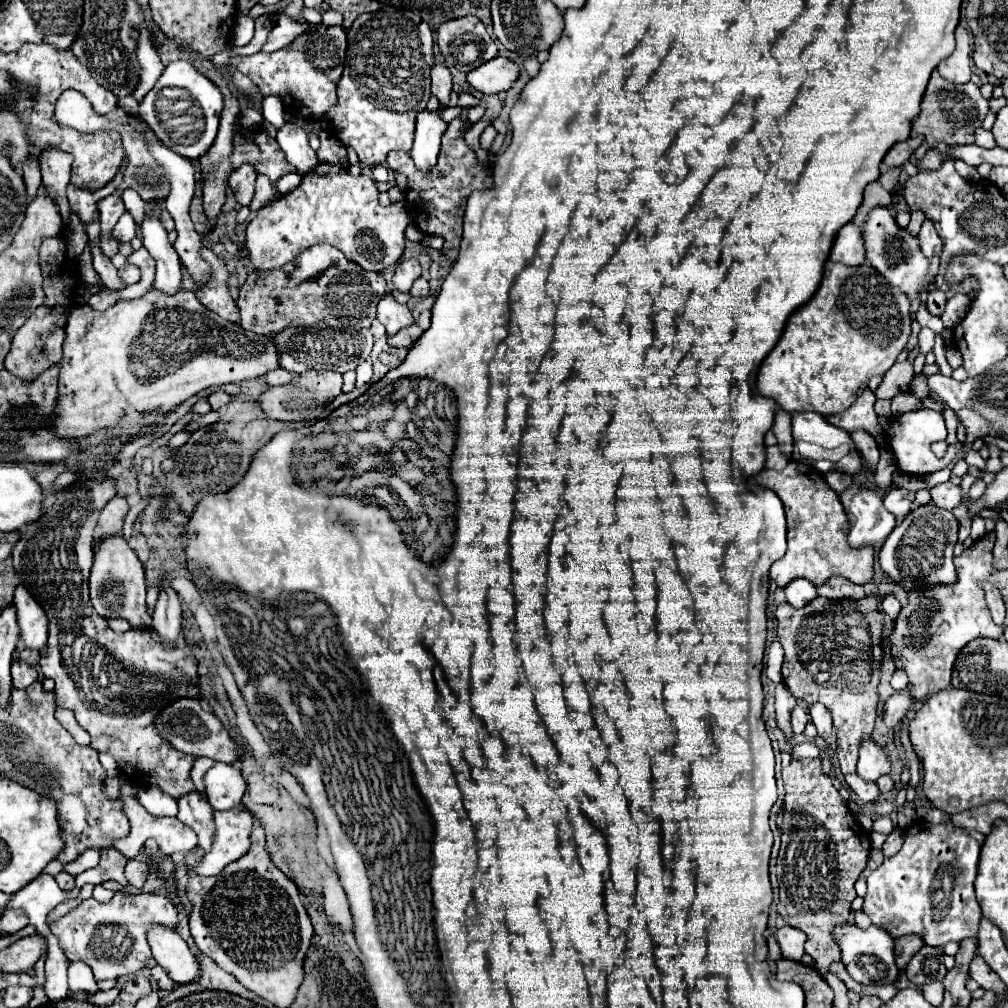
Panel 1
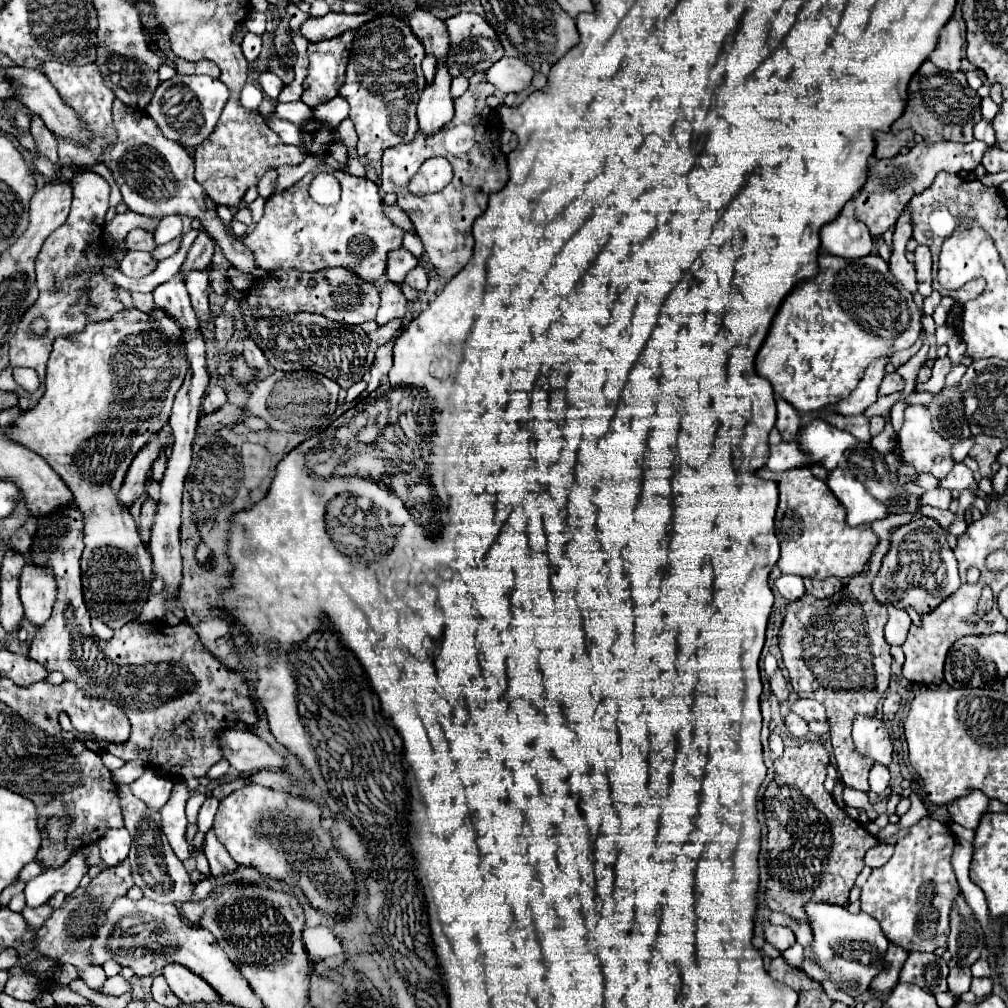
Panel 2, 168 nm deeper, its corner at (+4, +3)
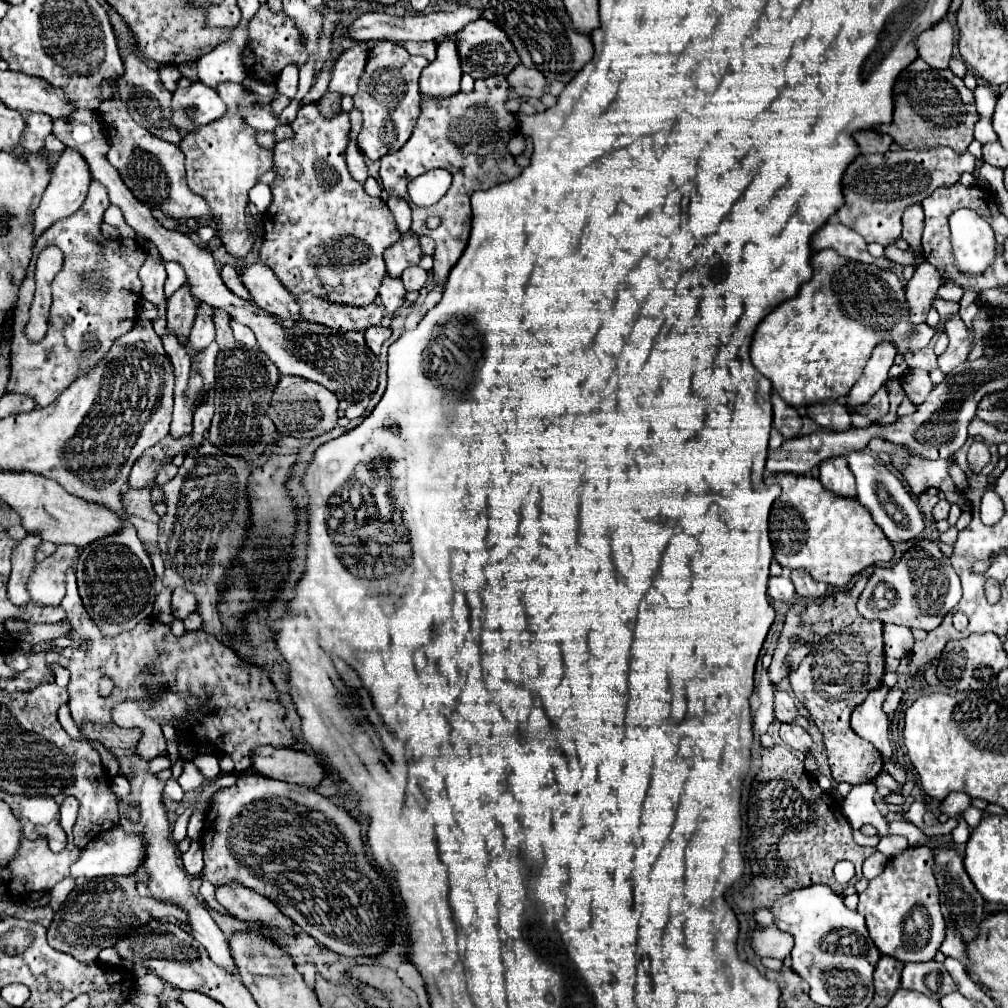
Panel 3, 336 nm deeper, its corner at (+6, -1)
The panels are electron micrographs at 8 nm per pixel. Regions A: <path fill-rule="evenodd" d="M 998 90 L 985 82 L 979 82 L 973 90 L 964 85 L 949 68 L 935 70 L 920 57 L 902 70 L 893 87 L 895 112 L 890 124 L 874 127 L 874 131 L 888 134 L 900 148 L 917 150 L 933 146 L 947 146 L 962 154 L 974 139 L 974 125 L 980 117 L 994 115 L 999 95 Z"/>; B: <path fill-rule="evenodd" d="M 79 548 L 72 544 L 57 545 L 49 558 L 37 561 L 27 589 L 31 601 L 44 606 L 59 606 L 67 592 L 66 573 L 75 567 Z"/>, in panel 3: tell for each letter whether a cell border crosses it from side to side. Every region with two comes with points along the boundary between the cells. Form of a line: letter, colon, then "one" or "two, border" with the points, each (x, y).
A: two, border (973, 91), (974, 105), (976, 111), (981, 116)
B: one

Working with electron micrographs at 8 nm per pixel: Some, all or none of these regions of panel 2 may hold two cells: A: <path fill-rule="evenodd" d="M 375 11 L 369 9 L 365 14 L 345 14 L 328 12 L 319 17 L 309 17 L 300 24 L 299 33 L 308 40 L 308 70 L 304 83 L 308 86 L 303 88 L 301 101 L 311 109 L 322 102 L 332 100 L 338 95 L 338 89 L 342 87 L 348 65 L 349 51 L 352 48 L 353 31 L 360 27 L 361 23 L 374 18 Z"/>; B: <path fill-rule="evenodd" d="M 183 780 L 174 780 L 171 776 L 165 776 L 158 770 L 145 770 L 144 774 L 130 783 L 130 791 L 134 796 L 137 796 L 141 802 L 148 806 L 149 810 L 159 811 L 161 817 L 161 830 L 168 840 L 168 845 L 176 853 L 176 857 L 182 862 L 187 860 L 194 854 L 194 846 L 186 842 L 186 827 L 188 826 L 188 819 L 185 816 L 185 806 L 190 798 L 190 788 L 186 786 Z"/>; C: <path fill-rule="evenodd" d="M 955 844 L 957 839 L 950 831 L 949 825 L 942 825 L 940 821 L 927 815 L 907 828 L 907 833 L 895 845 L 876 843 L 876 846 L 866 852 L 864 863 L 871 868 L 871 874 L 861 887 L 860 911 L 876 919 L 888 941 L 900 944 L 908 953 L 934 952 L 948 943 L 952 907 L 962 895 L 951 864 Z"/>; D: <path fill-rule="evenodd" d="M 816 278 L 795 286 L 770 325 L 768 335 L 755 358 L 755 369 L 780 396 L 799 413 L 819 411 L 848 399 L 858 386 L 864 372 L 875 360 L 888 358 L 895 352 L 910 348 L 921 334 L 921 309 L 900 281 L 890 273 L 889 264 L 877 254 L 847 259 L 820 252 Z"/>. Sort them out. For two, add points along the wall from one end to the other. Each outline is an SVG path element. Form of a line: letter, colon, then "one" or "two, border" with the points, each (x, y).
A: two, border (352, 31), (347, 30), (333, 37), (309, 43)
B: two, border (176, 781), (171, 788), (169, 797), (159, 811)
C: two, border (894, 845), (890, 857), (882, 865), (871, 869)
D: one

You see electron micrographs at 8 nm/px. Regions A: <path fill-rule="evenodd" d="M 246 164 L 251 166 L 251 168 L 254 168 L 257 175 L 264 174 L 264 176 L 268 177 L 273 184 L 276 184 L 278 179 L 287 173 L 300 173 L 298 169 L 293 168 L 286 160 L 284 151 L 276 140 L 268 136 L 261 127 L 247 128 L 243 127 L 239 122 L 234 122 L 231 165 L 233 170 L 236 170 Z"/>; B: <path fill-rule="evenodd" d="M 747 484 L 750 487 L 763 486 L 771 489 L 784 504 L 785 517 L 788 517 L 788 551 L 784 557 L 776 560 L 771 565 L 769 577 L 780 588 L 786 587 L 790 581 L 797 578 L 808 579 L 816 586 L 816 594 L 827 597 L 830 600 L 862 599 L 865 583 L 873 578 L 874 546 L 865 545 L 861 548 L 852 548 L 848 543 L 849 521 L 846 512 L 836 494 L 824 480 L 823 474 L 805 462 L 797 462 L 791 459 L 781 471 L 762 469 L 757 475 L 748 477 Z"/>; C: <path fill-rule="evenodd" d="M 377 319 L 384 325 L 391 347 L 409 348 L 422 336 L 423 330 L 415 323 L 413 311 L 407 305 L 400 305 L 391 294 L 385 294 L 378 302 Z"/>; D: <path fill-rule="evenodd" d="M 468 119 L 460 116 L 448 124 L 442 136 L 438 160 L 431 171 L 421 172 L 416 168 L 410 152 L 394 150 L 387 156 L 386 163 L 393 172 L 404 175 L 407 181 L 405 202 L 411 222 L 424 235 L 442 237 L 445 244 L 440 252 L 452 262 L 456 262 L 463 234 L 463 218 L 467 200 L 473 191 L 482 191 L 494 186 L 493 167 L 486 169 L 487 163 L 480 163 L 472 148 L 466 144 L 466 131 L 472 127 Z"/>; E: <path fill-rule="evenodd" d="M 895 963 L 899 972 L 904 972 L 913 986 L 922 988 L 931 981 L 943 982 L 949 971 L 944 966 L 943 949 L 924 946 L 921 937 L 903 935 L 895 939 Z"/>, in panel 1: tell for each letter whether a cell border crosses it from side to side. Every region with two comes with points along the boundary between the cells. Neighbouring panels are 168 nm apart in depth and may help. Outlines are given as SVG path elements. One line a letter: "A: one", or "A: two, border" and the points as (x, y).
A: one
B: two, border (816, 586), (822, 584), (831, 576), (837, 575), (844, 576), (862, 586)
C: two, border (414, 321), (412, 324), (403, 326), (394, 334), (388, 336)
D: one
E: two, border (923, 946), (911, 957), (905, 966), (905, 970)

